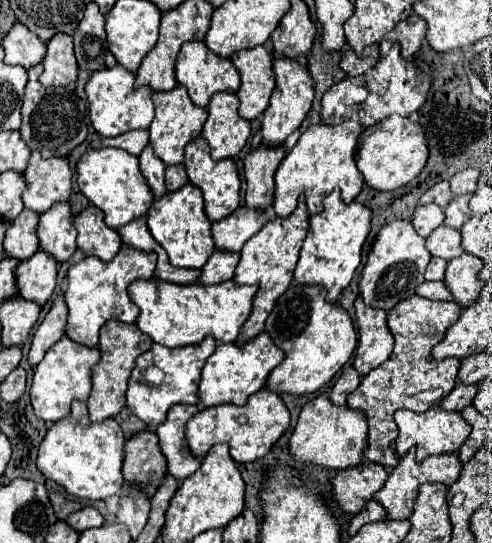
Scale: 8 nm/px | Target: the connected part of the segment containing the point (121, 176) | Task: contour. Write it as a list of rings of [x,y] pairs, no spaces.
[[[117,148],[87,150],[77,162],[77,184],[83,196],[105,214],[103,220],[113,230],[145,214],[153,202],[151,190],[139,170],[137,156],[131,156],[129,152]]]

